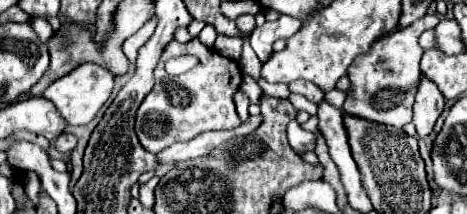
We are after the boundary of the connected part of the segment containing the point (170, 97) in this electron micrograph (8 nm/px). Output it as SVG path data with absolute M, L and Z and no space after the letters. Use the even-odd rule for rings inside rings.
M192 38L186 44L180 44L172 40L166 44L160 62L154 70L154 88L150 94L142 100L138 114L136 114L136 134L140 144L148 152L162 152L174 142L192 140L194 136L206 132L206 130L224 130L224 128L236 128L240 124L240 118L236 114L234 94L240 90L242 84L242 72L240 64L220 56L214 48L204 46L198 38ZM180 54L192 54L198 58L198 66L192 70L180 74L180 76L168 76L164 70L164 62L170 56Z

